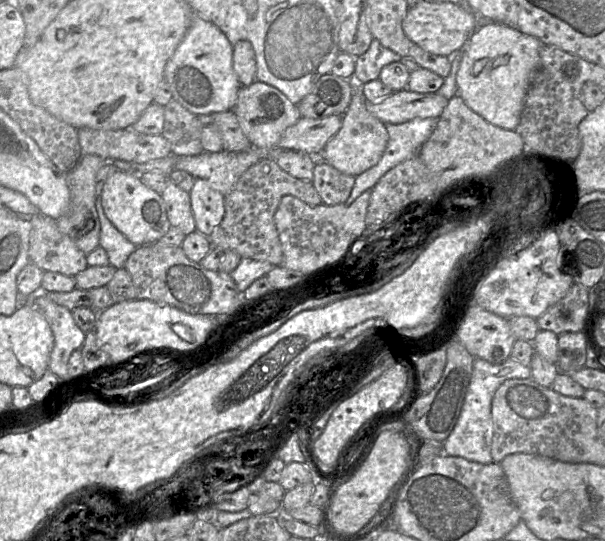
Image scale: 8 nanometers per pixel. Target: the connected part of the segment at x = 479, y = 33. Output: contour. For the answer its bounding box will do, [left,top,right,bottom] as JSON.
[456,22,542,130]

